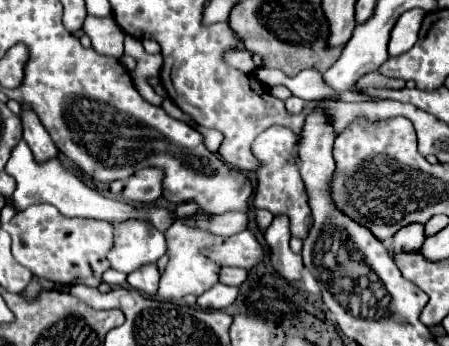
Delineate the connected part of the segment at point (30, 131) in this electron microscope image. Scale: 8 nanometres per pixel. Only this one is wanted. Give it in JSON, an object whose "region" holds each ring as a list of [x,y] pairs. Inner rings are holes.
{"region":[[[21,106],[21,122],[25,126],[25,136],[23,140],[29,144],[29,148],[33,150],[35,158],[45,162],[49,158],[55,158],[59,152],[57,152],[57,146],[53,144],[49,132],[43,128],[39,116],[33,112],[33,108],[29,106]]]}

